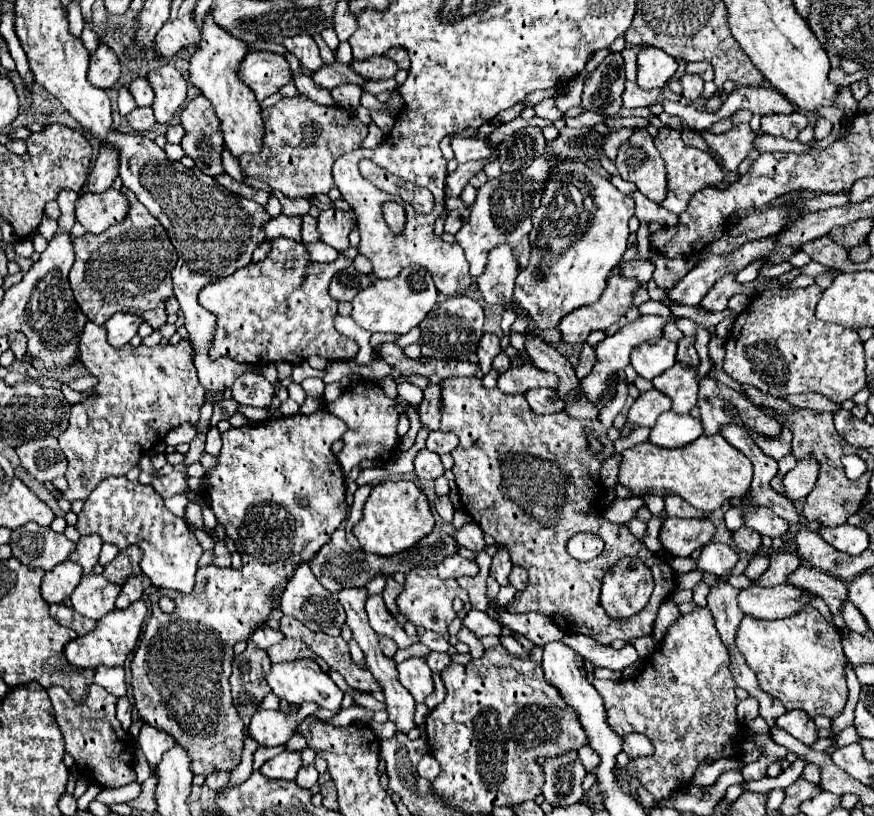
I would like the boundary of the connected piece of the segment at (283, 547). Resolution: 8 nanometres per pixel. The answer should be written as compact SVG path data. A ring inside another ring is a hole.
M317 410L309 416L279 416L255 426L229 428L221 434L223 448L217 466L205 474L201 496L217 516L219 524L225 526L227 536L235 540L237 552L243 556L243 570L237 572L233 568L215 566L199 568L193 592L183 594L159 588L149 596L151 618L131 662L135 708L147 724L165 730L181 744L191 758L193 774L209 776L217 770L233 770L241 762L245 734L229 684L233 646L247 640L259 622L271 614L271 590L277 584L283 586L285 578L295 572L301 560L313 560L319 548L331 540L331 534L345 520L349 512L345 502L345 476L331 452L331 444L339 440L345 430L345 424L337 416L331 416L327 410ZM161 596L175 600L175 614L167 616L159 610L157 600Z

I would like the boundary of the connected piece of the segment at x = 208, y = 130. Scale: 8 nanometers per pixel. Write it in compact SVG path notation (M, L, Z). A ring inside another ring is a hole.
M205 96L193 98L181 110L181 124L187 130L181 146L185 154L195 160L195 166L213 178L223 174L219 150L223 144L223 134L219 118L209 100Z

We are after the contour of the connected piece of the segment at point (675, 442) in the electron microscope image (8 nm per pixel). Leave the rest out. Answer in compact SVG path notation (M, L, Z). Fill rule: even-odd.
M669 410L663 412L663 416L659 416L657 424L651 428L649 442L661 448L681 448L697 440L701 434L703 426L699 420L695 420L691 414L679 416Z

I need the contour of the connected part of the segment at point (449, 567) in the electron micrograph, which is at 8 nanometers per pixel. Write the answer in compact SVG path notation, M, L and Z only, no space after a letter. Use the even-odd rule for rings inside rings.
M459 554L455 556L447 556L447 560L443 560L439 566L439 576L441 578L461 578L461 576L477 576L479 574L479 566L475 560L467 560Z

